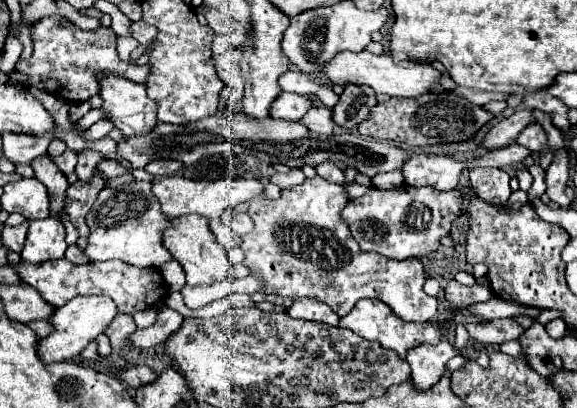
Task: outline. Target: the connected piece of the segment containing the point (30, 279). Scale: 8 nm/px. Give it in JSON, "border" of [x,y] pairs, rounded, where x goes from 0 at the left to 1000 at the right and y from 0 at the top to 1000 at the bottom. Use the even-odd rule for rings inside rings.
{"border":[[[114,635],[83,640],[73,650],[49,650],[38,640],[28,654],[28,664],[42,694],[55,699],[94,752],[107,752],[107,748],[114,748],[114,738],[121,738],[135,723],[187,723],[198,733],[208,767],[236,767],[243,757],[270,748],[291,718],[291,703],[288,703],[277,664],[229,654],[211,640],[153,645],[153,650],[128,650]]]}

